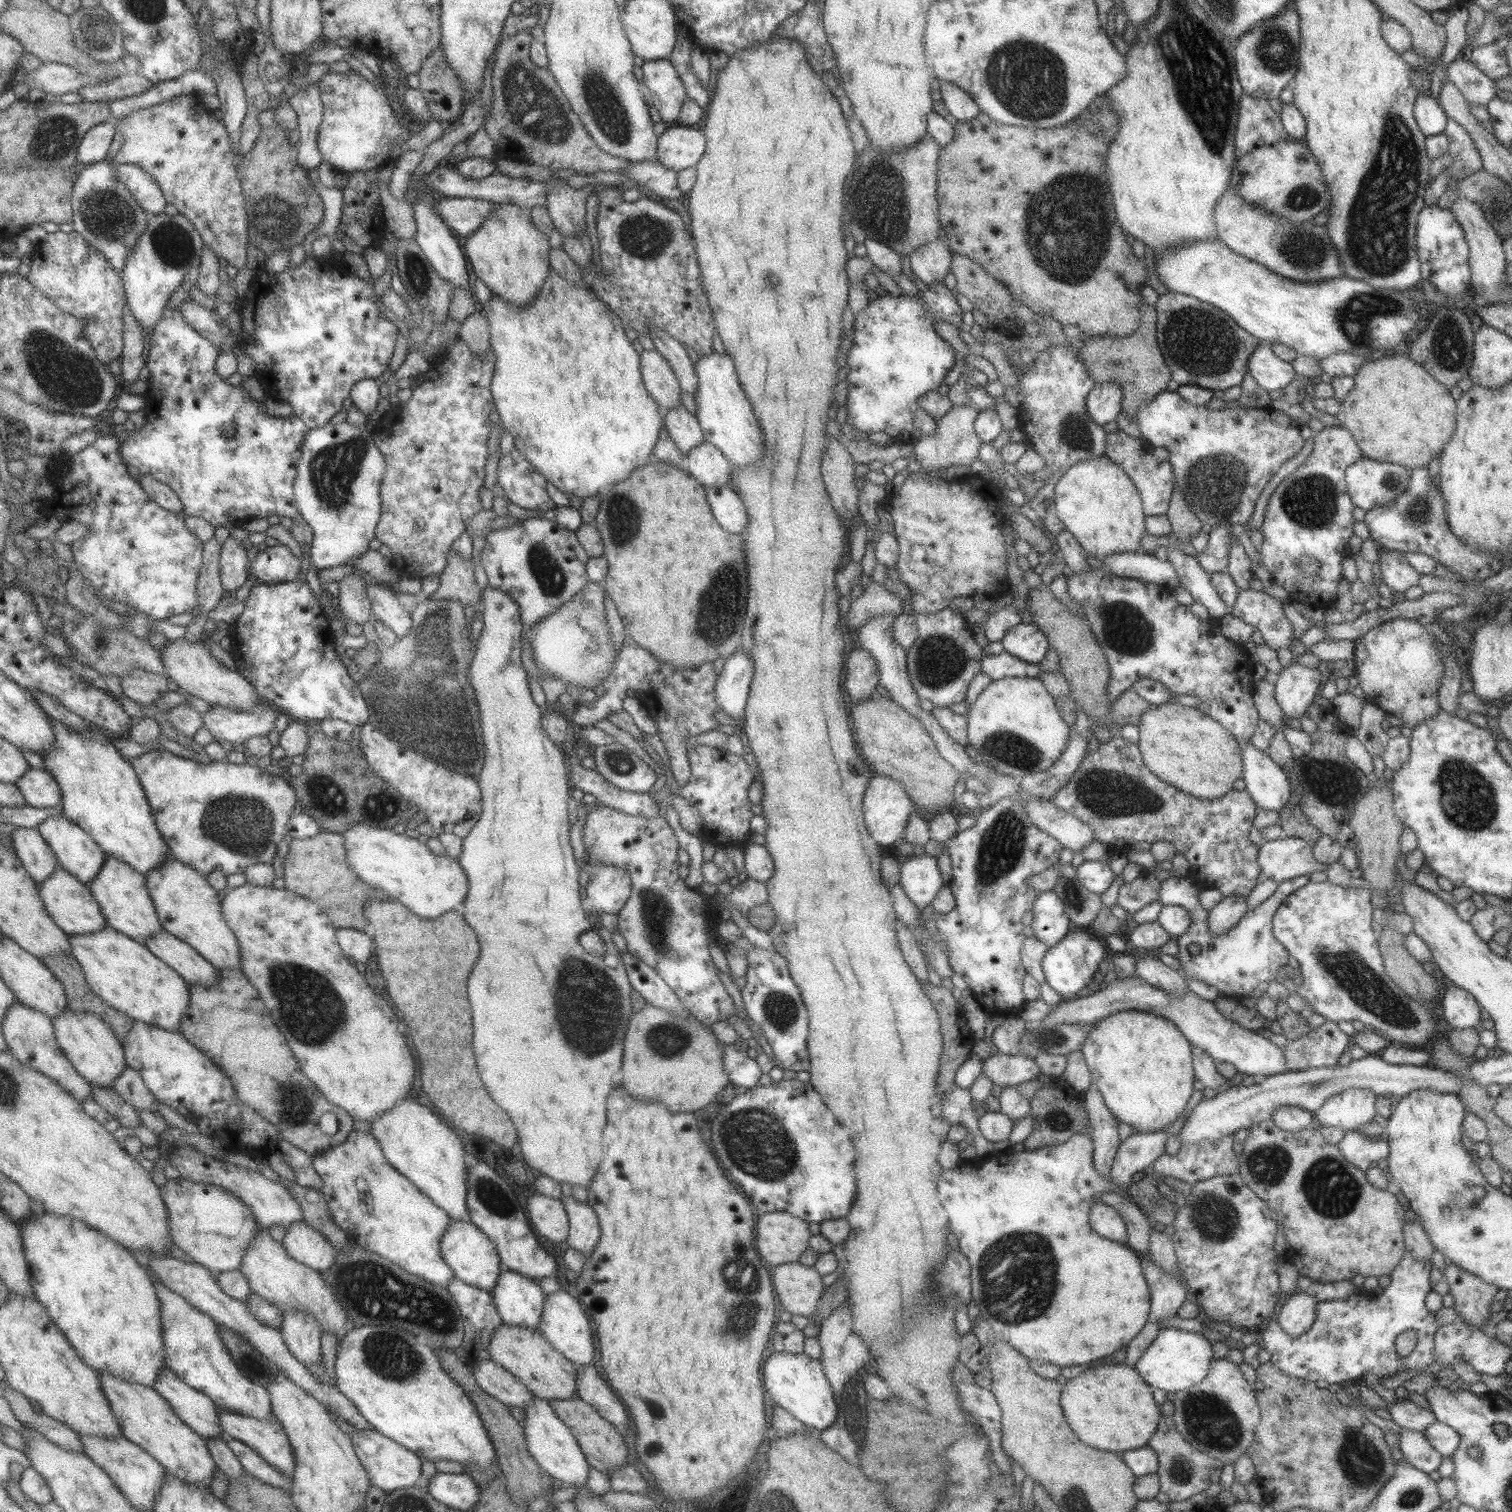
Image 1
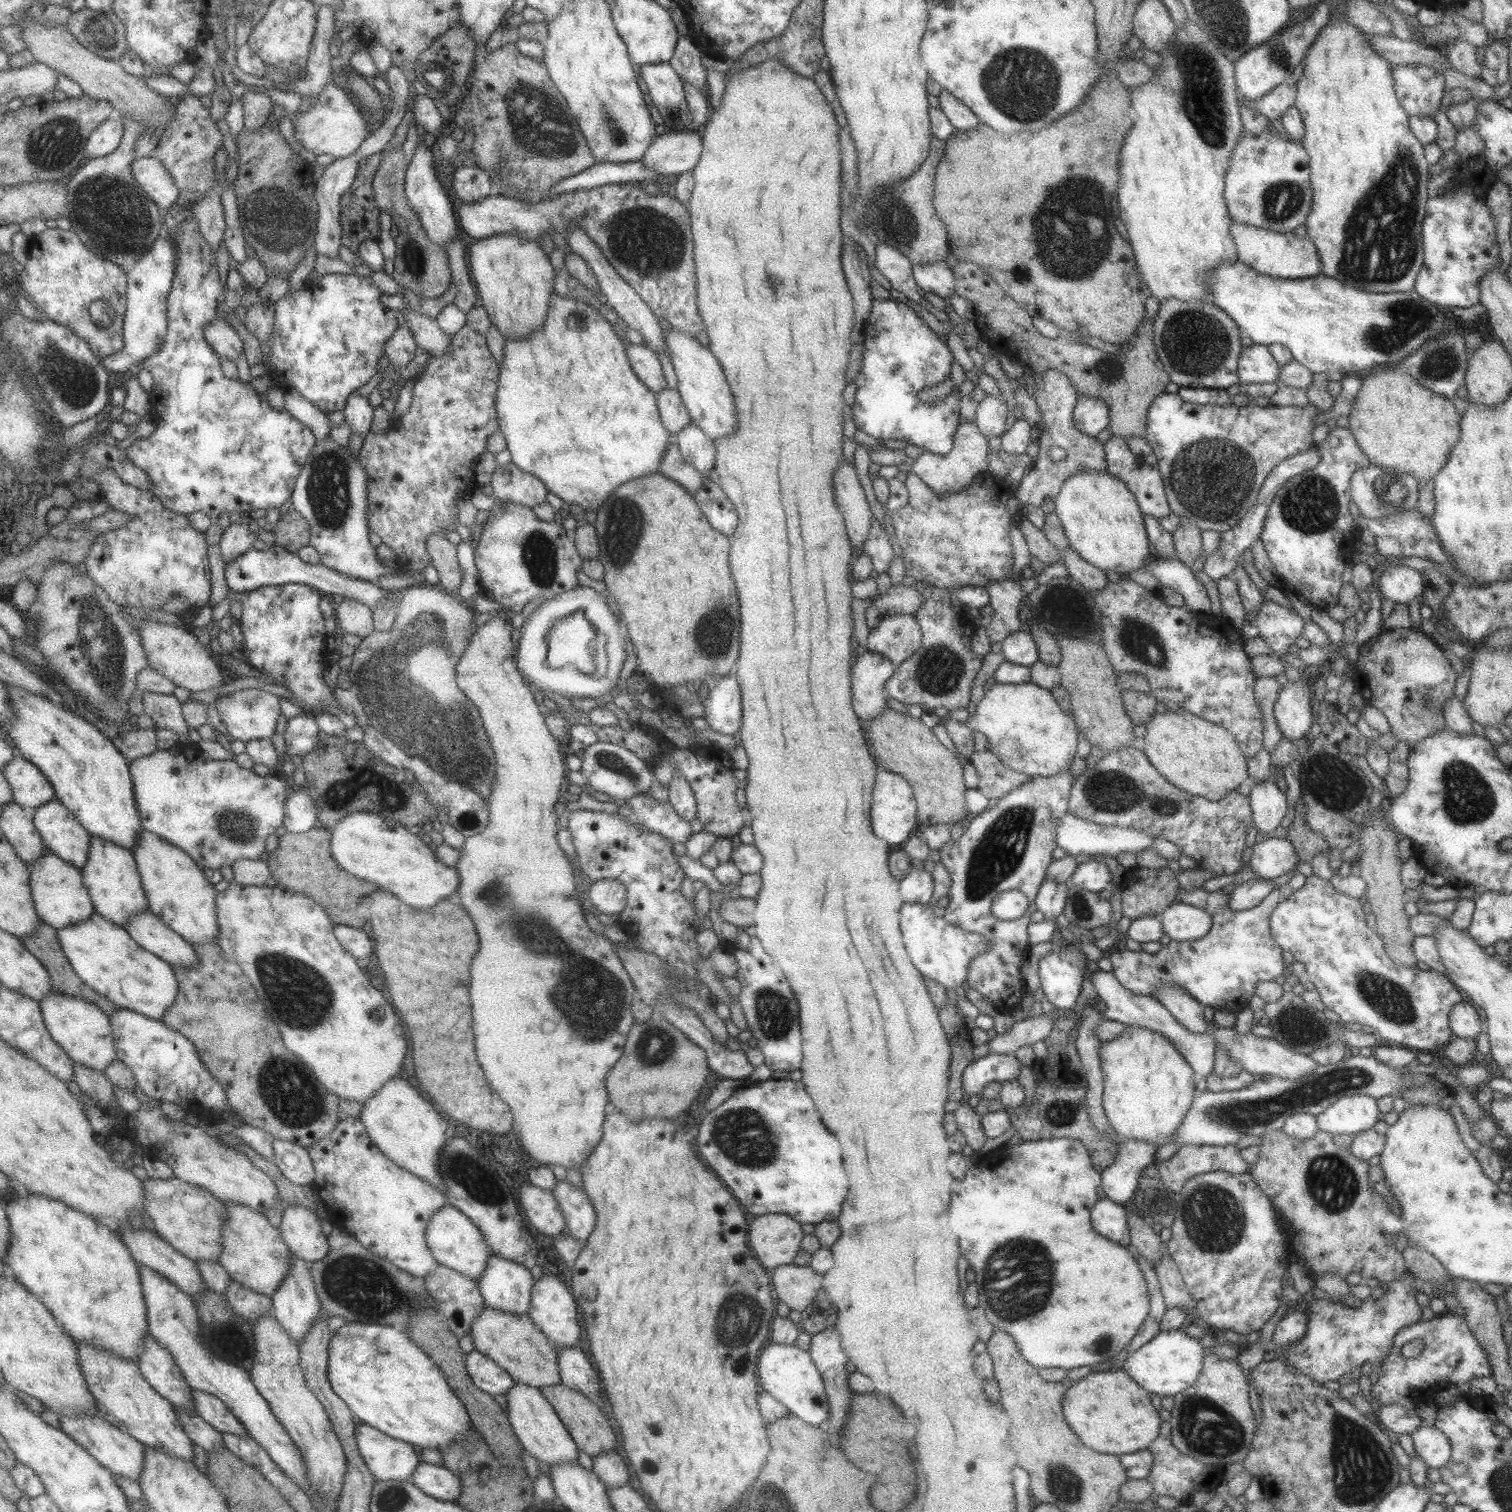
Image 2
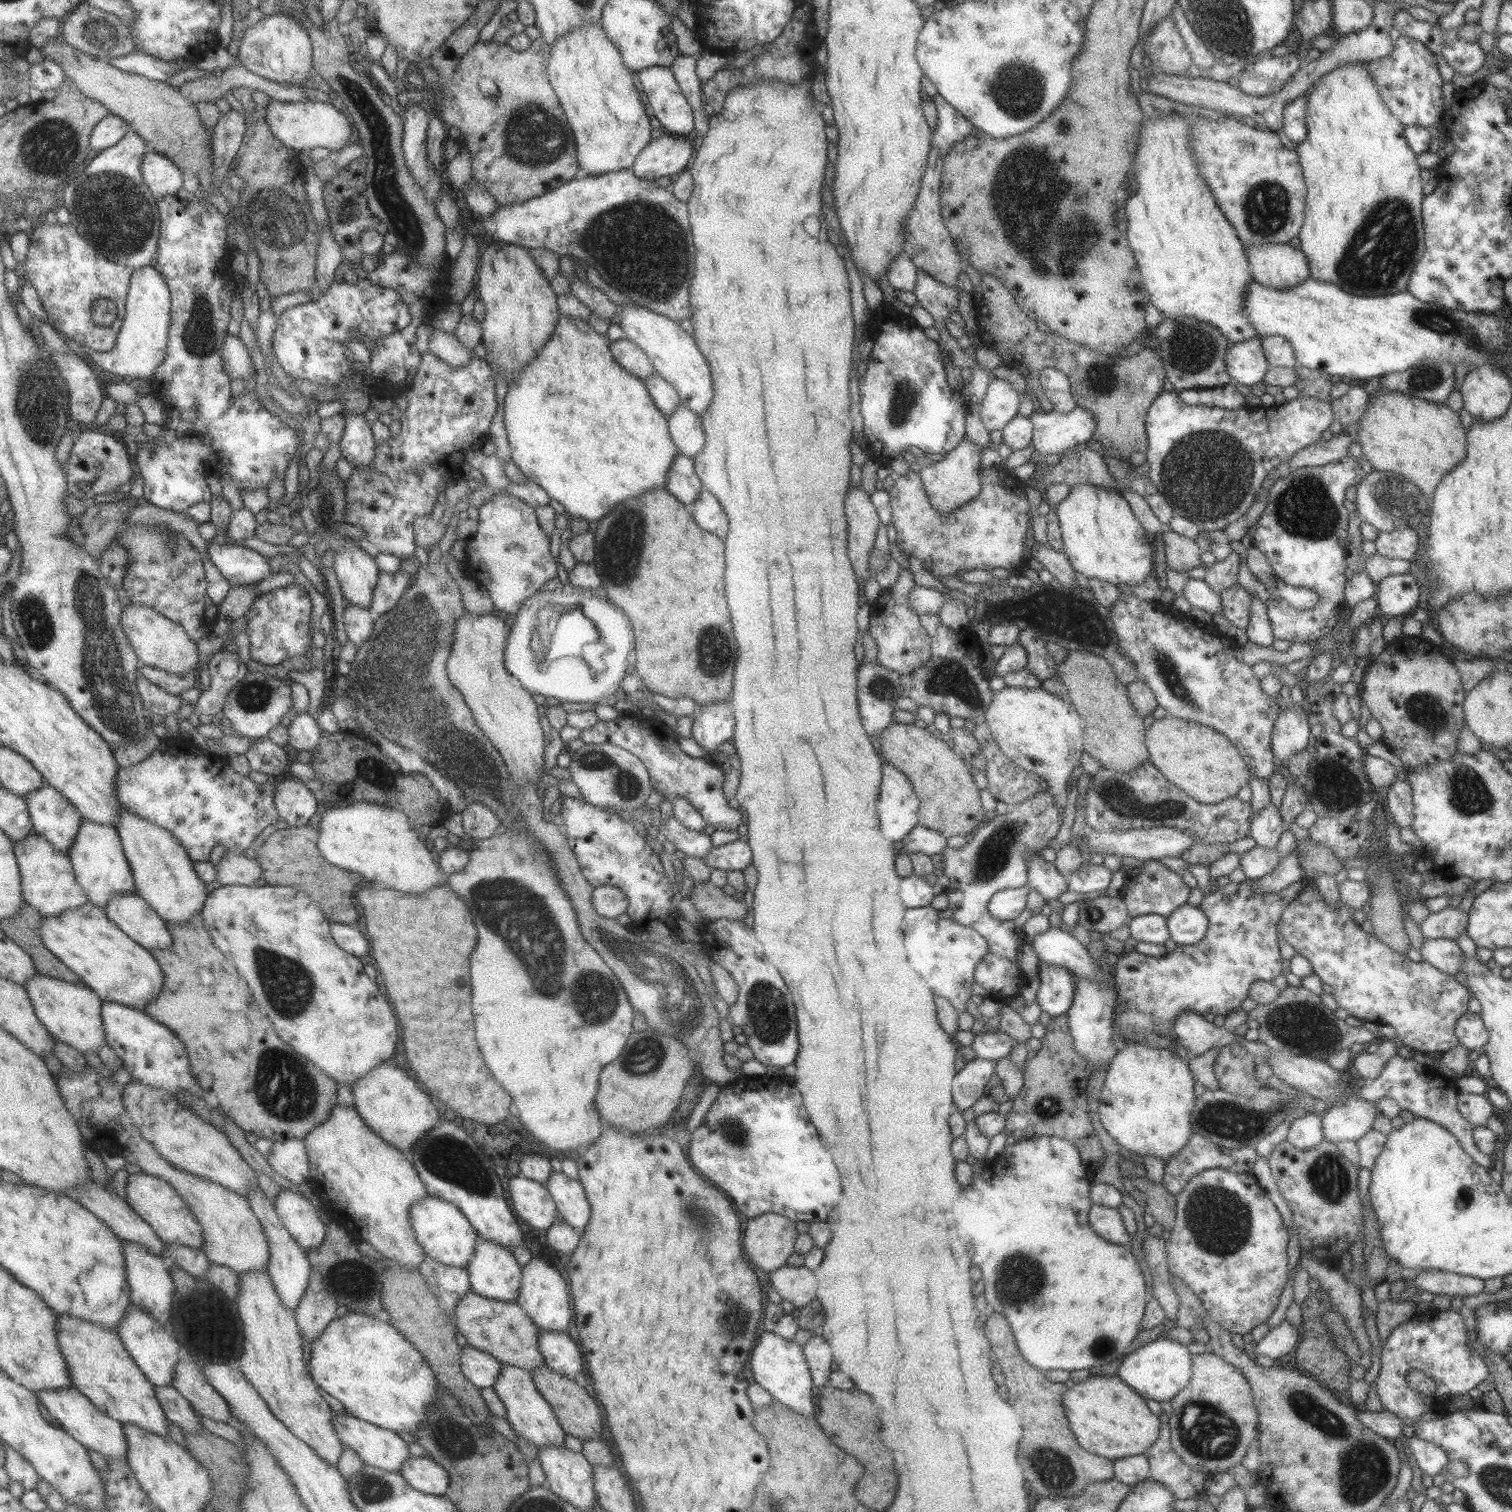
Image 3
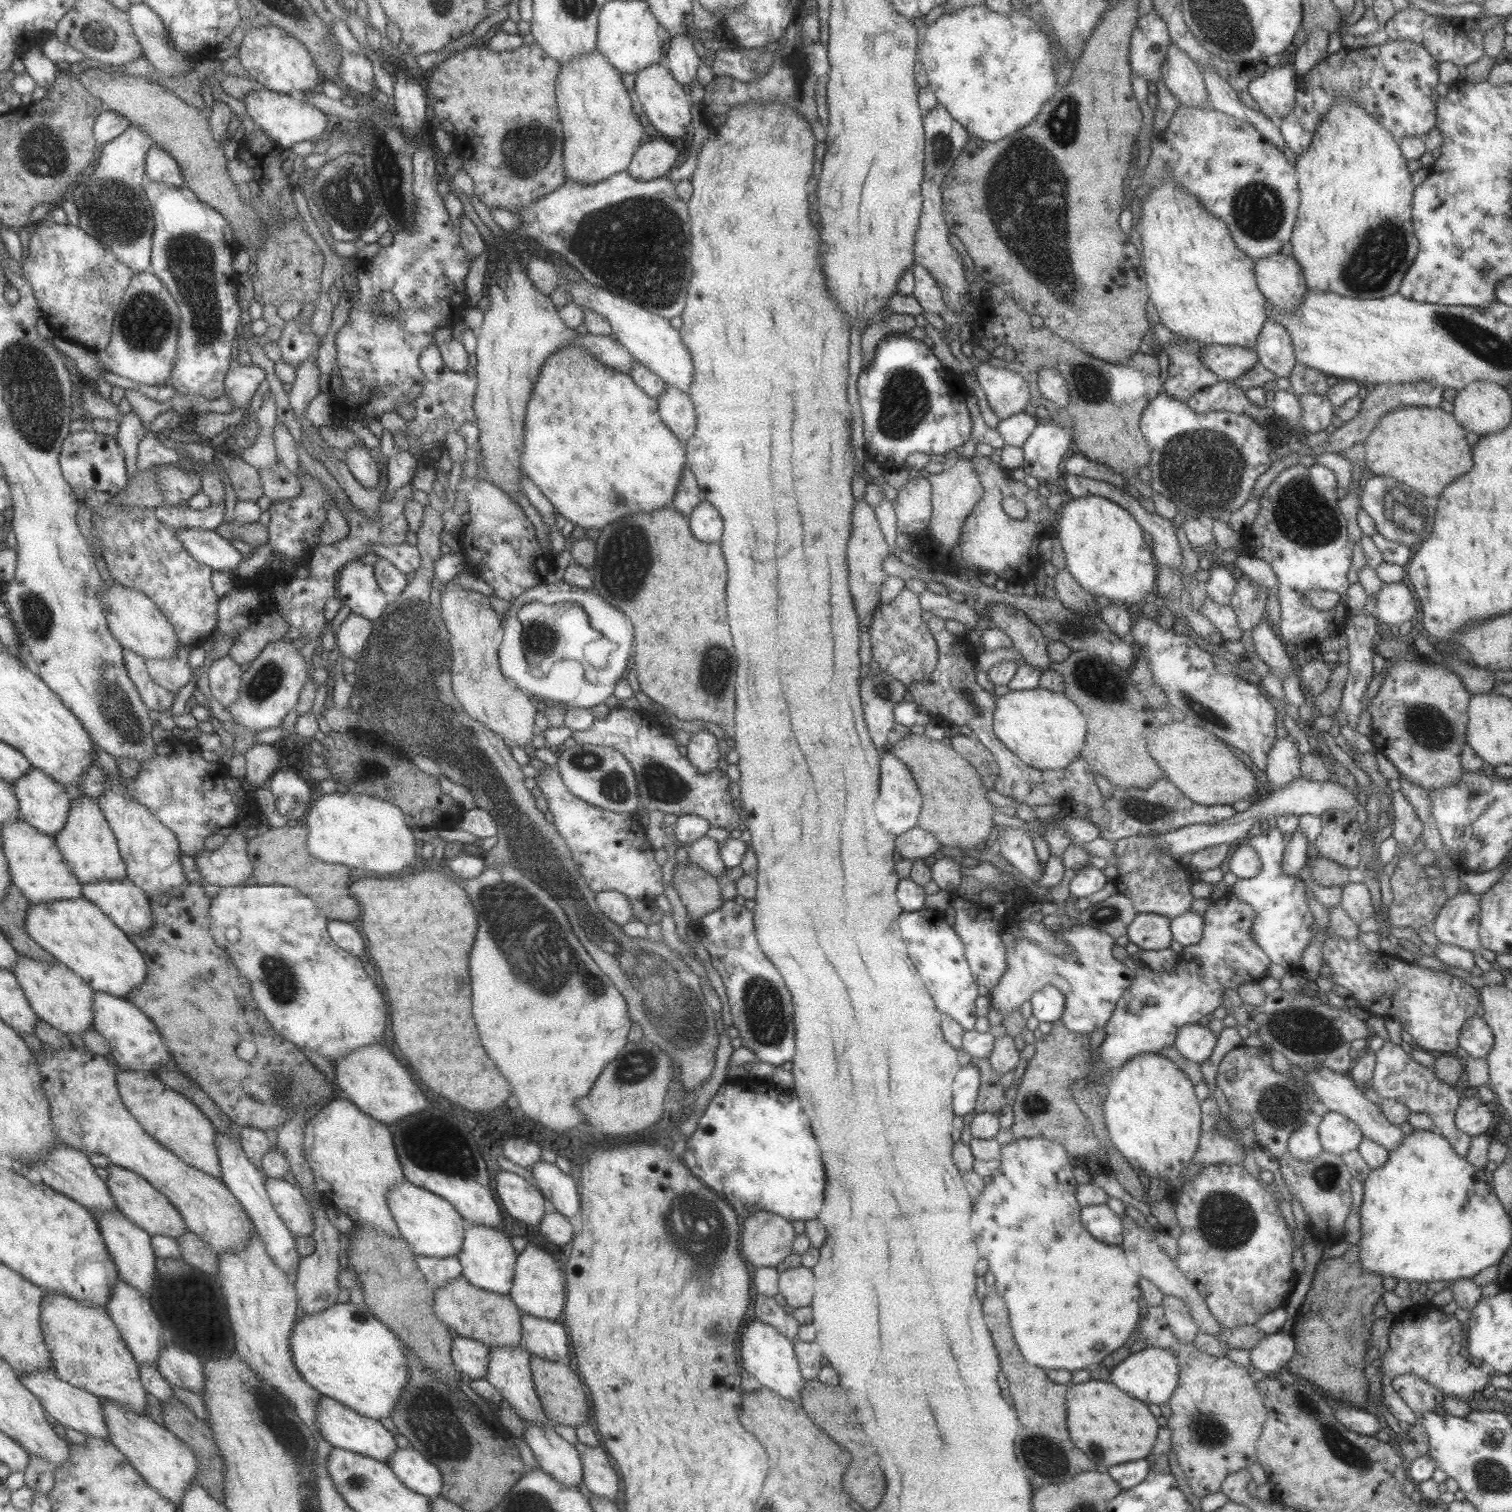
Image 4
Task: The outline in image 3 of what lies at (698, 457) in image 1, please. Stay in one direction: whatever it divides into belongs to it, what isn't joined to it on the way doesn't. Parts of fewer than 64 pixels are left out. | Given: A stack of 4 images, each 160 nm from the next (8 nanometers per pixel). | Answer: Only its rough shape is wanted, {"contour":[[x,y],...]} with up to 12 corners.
{"contour":[[681,404],[666,418],[678,453],[705,446],[700,418]]}

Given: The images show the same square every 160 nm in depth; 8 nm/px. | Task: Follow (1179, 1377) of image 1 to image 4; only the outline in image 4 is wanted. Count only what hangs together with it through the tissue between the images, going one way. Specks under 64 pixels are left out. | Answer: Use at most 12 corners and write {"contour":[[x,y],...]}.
{"contour":[[1146,1347],[1111,1368],[1121,1392],[1168,1403],[1179,1367],[1167,1349]]}

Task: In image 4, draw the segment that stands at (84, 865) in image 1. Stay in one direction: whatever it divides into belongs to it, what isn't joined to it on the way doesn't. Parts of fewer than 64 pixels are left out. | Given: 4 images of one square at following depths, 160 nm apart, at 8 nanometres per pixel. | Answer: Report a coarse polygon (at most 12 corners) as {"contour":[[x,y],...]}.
{"contour":[[35,766],[12,785],[20,813],[51,836],[74,797]]}

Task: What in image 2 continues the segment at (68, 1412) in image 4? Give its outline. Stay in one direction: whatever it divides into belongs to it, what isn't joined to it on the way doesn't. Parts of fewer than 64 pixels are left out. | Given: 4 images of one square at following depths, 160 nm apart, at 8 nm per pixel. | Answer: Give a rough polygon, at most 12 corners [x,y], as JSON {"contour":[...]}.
{"contour":[[100,1416],[61,1428],[115,1475],[138,1482],[146,1445]]}

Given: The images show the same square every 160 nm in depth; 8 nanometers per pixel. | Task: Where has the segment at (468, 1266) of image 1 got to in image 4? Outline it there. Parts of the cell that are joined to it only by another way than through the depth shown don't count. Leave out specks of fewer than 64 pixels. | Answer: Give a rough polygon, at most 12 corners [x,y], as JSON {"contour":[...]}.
{"contour":[[407,1180],[384,1195],[413,1255],[456,1256],[468,1223]]}

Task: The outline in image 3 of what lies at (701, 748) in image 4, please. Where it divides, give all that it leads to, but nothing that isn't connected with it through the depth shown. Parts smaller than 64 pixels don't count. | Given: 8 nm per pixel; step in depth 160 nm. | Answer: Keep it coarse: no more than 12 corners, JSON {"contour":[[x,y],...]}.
{"contour":[[728,700],[701,706],[690,737],[711,752],[730,741],[734,718]]}

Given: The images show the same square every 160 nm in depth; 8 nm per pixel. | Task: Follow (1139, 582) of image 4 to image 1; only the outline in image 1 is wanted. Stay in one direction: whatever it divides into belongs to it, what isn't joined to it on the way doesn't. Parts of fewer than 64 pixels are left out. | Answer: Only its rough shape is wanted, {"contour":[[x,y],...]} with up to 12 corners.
{"contour":[[1104,455],[1053,485],[1053,514],[1097,560],[1140,550],[1142,500]]}

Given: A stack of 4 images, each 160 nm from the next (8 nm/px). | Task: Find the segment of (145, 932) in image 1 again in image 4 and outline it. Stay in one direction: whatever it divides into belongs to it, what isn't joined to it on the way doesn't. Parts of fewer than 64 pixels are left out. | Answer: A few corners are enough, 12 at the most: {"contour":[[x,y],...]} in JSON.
{"contour":[[74,794],[55,836],[85,883],[129,876],[93,797]]}

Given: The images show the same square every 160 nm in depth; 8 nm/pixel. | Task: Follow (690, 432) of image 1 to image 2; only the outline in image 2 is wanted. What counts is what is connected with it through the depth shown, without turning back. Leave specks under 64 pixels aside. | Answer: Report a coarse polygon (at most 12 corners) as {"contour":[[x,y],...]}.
{"contour":[[656,393],[662,426],[671,435],[692,423],[679,394]]}

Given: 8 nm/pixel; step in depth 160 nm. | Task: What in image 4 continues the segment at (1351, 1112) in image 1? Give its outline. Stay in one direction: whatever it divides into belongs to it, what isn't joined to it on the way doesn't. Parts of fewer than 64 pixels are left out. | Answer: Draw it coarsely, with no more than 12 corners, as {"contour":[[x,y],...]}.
{"contour":[[1328,1111],[1316,1128],[1322,1151],[1341,1157],[1356,1150],[1356,1124]]}

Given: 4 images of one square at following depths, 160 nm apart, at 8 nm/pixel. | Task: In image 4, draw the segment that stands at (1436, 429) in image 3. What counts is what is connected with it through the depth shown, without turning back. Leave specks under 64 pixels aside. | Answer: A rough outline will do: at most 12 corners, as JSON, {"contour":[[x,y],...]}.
{"contour":[[1439,406],[1395,409],[1362,442],[1366,473],[1434,501],[1473,467]]}

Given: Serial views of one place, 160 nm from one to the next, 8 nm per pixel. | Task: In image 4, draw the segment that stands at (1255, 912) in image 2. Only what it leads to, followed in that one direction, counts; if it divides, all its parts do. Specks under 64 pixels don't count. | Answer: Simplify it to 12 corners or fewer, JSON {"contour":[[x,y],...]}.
{"contour":[[1225,894],[1172,970],[1135,960],[1090,1080],[1223,1007],[1267,976],[1255,911]]}

